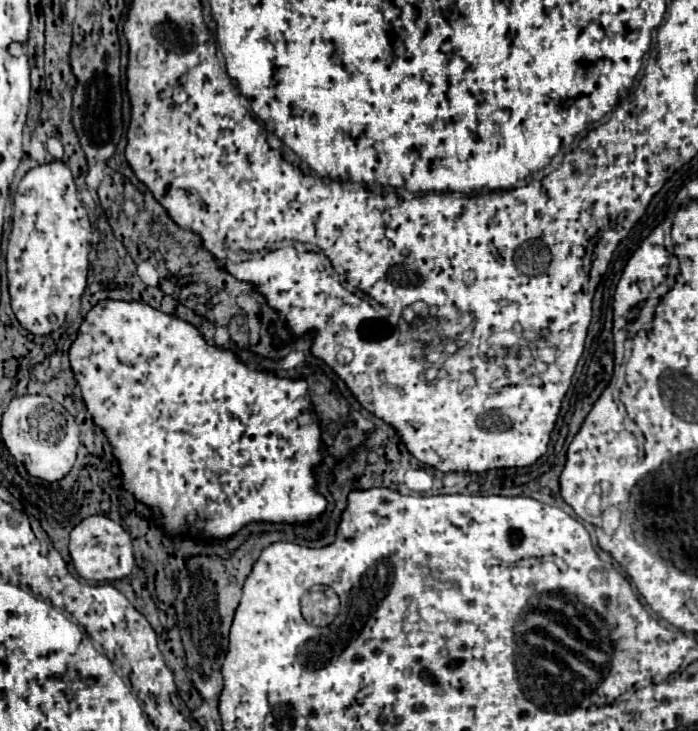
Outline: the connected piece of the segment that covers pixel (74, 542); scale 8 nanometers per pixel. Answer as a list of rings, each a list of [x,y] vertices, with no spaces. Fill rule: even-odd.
[[[102,514],[88,516],[72,528],[68,550],[70,550],[76,572],[84,580],[98,580],[98,582],[100,580],[118,580],[118,578],[128,576],[134,566],[130,534],[118,522],[114,522]]]

